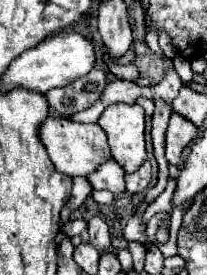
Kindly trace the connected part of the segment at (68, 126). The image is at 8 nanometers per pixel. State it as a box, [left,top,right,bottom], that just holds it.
[41,116,113,176]

